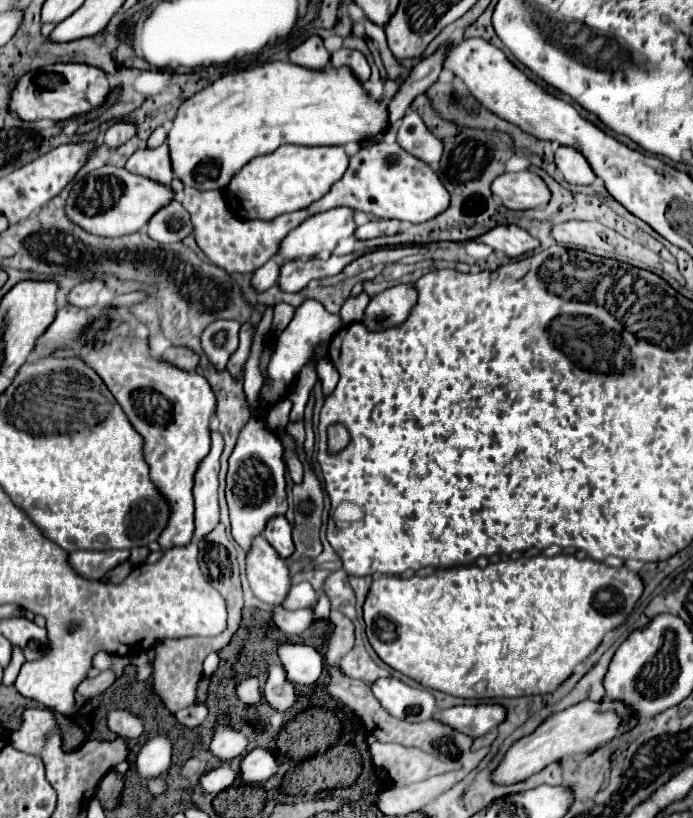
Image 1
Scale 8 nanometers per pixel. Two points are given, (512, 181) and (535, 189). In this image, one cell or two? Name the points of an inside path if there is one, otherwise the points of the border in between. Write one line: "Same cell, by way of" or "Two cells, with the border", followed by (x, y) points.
Same cell, by way of (524, 187)

